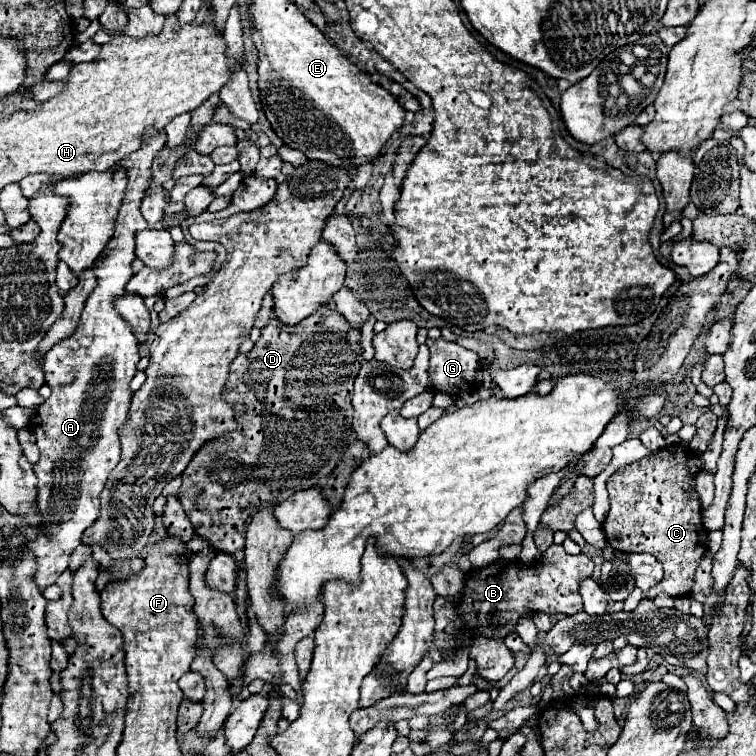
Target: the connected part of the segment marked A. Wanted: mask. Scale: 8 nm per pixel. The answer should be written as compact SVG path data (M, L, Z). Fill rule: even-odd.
M147 134L147 142L143 142L143 146L135 154L129 154L127 158L121 160L123 168L127 170L129 182L127 182L111 244L103 252L105 260L99 262L97 272L95 272L99 278L99 284L93 290L93 294L87 298L85 308L81 312L79 326L75 328L75 332L69 338L57 342L45 354L45 364L43 364L45 382L51 386L53 392L43 402L43 406L39 406L37 418L35 418L35 428L33 428L33 434L37 438L37 446L41 452L41 458L33 466L33 472L37 476L37 490L39 490L37 492L37 510L39 510L39 516L43 518L43 534L39 534L37 540L27 544L27 546L31 546L31 550L35 550L35 556L37 556L35 582L41 590L49 584L55 584L59 574L69 566L69 554L81 542L83 532L99 518L99 496L105 488L105 482L107 482L111 470L119 462L119 454L121 454L119 428L129 420L129 408L131 408L131 398L133 398L129 382L137 372L139 342L133 336L129 324L125 324L123 318L115 312L111 302L115 300L115 296L125 294L125 284L129 282L129 278L133 274L131 262L135 260L135 252L133 252L135 250L135 240L133 240L135 232L144 229L163 229L163 220L151 225L139 211L141 198L145 196L145 188L151 186L151 172L149 172L151 162L153 162L157 150L161 150L163 142L165 142L165 134L155 134L155 136Z

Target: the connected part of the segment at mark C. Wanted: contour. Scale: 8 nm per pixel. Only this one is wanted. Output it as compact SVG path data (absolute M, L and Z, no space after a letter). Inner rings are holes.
M685 444L665 446L643 460L619 468L607 480L611 508L603 522L603 532L609 546L619 552L649 552L665 568L663 580L649 590L649 600L659 592L667 592L669 596L689 596L695 570L707 552L701 502L695 490L695 476L689 470L693 456L697 454ZM687 484L691 484L691 490L685 490Z

